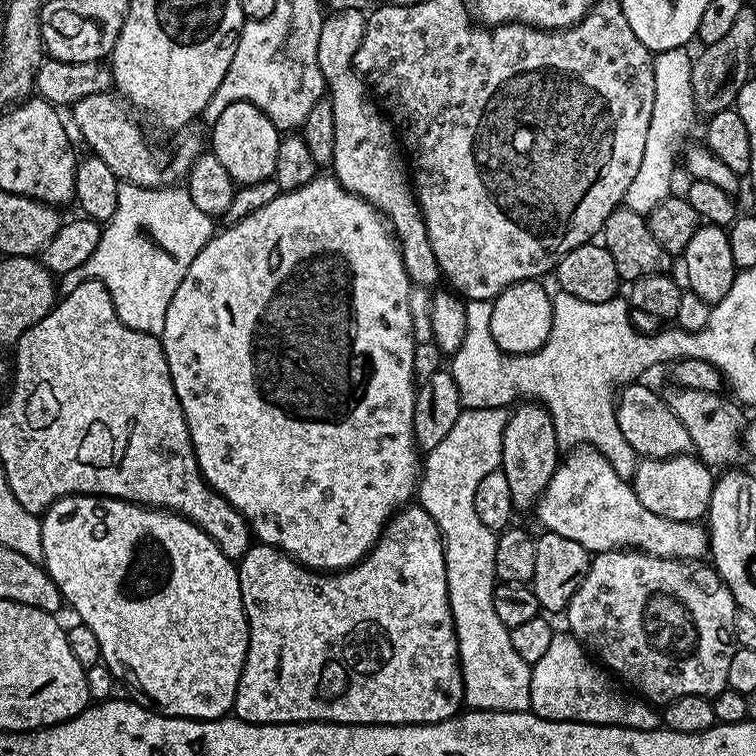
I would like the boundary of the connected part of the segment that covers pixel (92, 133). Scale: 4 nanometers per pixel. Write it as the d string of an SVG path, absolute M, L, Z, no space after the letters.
M111 91L90 94L71 105L72 120L80 131L80 136L89 144L91 155L102 158L110 170L114 170L117 180L125 184L137 184L142 188L159 188L165 181L172 182L175 176L187 177L189 168L196 157L202 152L202 147L196 140L184 140L176 148L168 169L163 172L140 124L135 120L133 109L119 95Z

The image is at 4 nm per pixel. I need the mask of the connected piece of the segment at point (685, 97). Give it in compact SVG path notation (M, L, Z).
M687 47L675 48L657 53L653 57L654 66L654 107L650 118L650 129L646 136L646 151L642 163L630 182L624 195L625 207L646 216L658 203L671 195L674 178L674 164L683 145L682 140L693 130L698 118L698 105L694 98L692 82L693 55Z

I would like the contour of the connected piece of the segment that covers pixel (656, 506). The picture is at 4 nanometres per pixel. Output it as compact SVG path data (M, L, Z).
M695 454L671 456L665 460L644 458L637 463L636 475L630 483L634 494L638 494L638 502L653 514L678 522L700 522L708 515L714 483L712 472L713 469Z

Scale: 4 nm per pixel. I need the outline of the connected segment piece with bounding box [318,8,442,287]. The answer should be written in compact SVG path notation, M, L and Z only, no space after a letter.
M344 8L335 14L328 14L321 26L318 40L318 66L326 83L326 92L334 110L334 158L331 162L332 172L336 180L348 192L353 192L368 203L374 205L377 211L389 222L397 238L407 274L413 285L426 286L440 280L442 273L434 258L430 246L428 231L424 216L420 212L419 201L416 199L414 186L410 177L407 161L404 157L399 137L396 135L391 121L381 112L379 105L369 96L370 90L353 67L354 54L362 44L362 37L367 24L367 13L358 8Z

